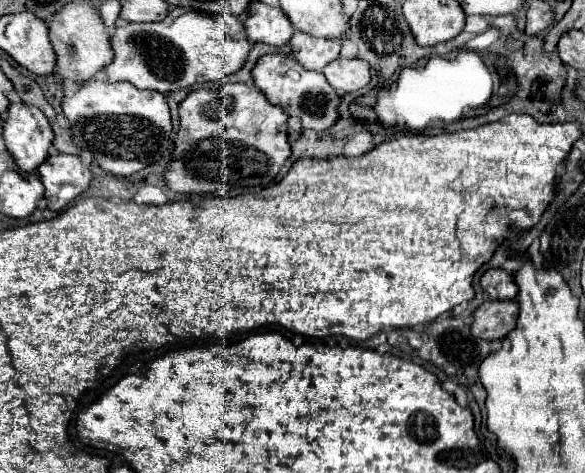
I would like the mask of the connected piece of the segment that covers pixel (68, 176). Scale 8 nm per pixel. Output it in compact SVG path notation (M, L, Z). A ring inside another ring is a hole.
M73 154L49 156L39 168L39 176L45 186L47 208L53 212L67 208L77 196L81 196L89 188L93 180L91 168Z

